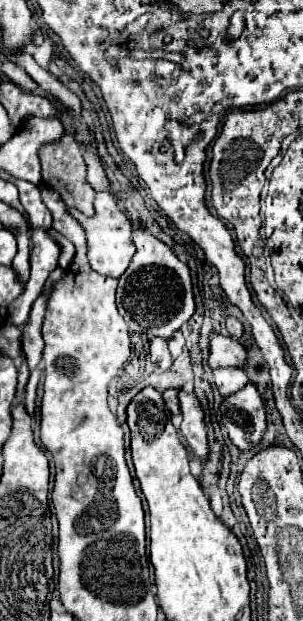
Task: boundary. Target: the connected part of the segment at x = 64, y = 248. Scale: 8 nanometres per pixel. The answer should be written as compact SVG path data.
M53 228L50 229L50 234L52 234L52 237L58 242L58 244L60 244L61 247L58 265L62 269L67 270L73 261L75 255L75 247L72 242L67 240L64 236L62 236L58 232L56 232Z

